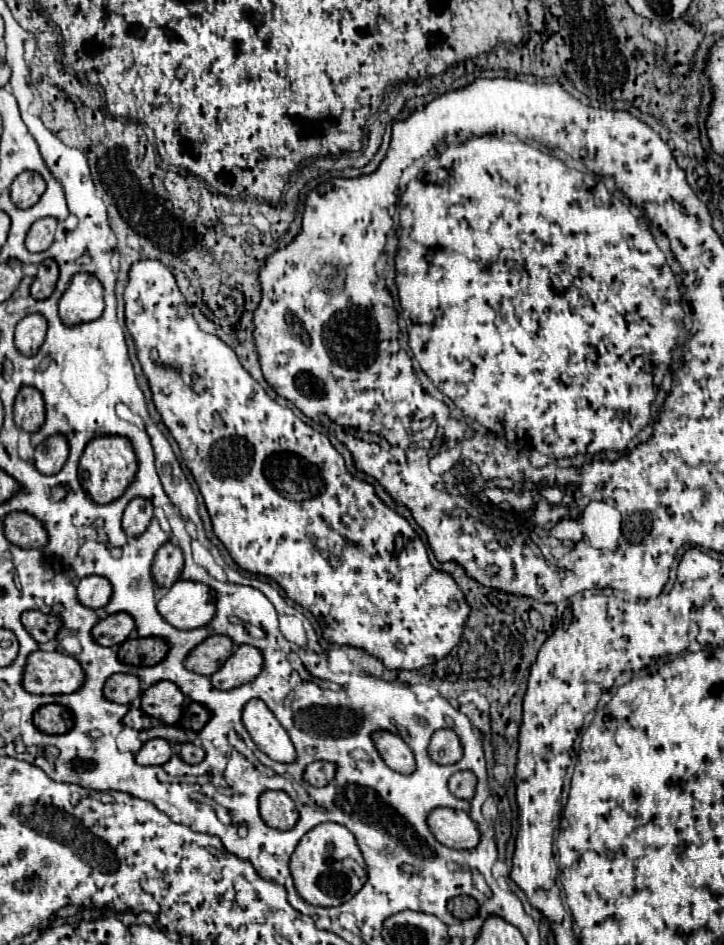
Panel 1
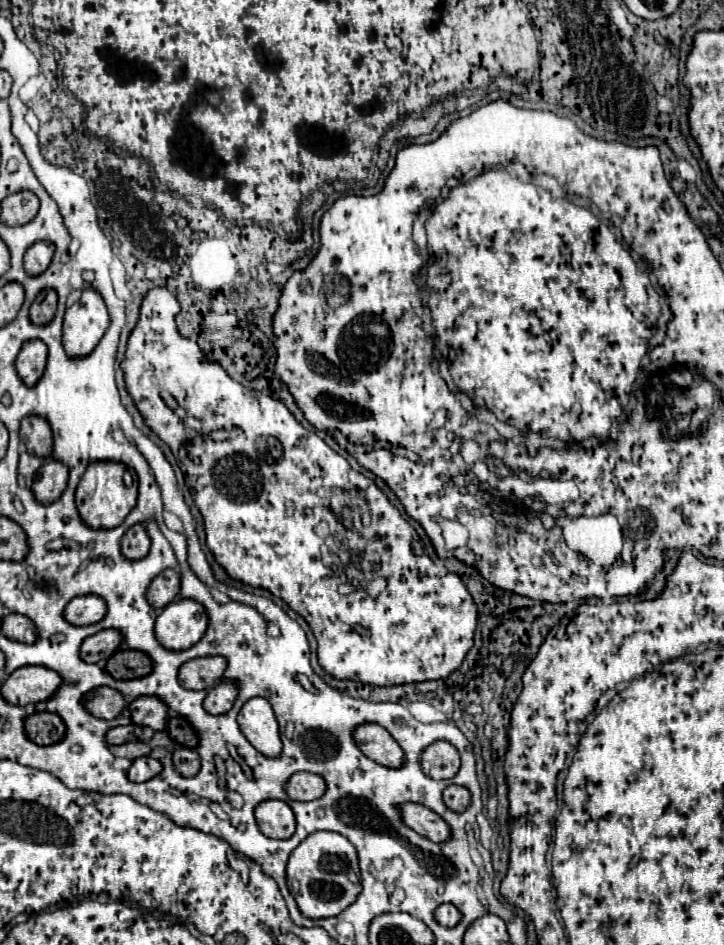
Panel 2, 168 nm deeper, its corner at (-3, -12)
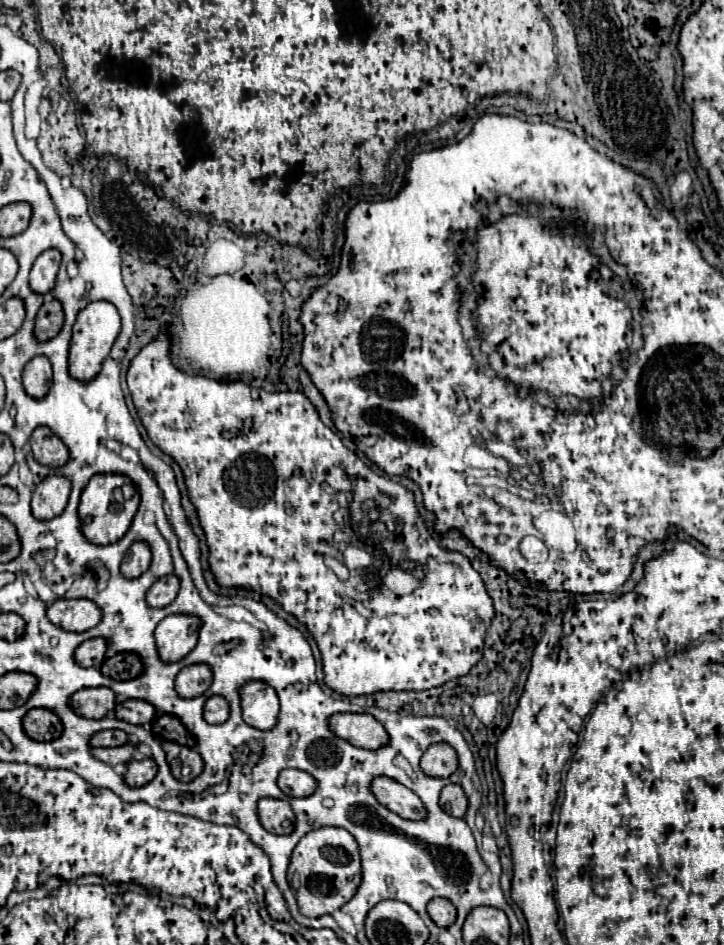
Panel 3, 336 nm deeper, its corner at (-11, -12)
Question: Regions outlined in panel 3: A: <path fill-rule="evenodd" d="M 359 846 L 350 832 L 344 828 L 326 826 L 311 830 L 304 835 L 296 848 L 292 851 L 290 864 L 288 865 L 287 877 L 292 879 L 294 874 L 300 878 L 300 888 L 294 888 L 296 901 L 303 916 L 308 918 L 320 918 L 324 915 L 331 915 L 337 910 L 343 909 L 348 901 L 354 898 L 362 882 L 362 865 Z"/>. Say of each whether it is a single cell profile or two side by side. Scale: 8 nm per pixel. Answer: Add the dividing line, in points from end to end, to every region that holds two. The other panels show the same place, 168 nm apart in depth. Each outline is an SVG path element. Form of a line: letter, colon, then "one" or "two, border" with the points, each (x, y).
A: one

